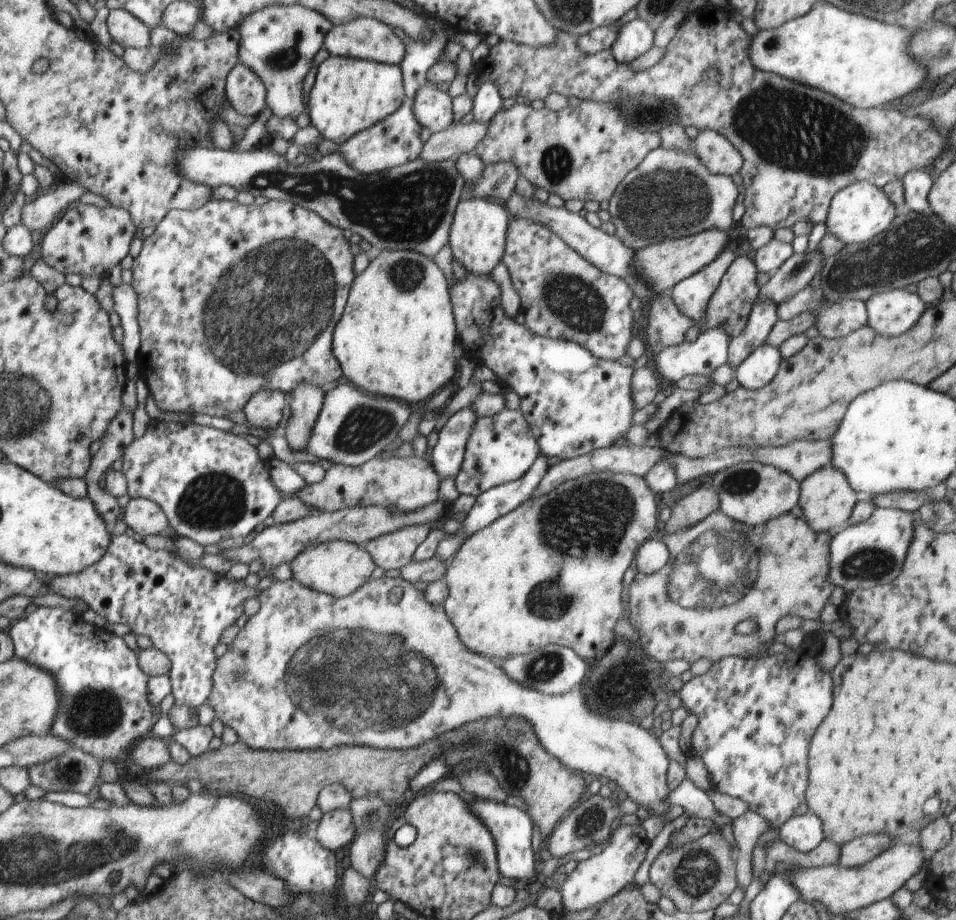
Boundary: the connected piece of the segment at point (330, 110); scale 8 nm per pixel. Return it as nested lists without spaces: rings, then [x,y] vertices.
[[[330,55],[317,68],[307,107],[311,123],[321,136],[340,144],[394,114],[402,106],[404,97],[399,65]]]

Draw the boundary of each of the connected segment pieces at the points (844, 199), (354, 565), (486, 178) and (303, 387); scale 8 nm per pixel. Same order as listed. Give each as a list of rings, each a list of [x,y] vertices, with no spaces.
[[[855,182],[846,188],[841,188],[830,202],[826,218],[827,233],[842,240],[845,245],[850,243],[860,244],[884,232],[894,222],[896,208],[892,200],[884,194],[884,190],[876,188],[869,182]]]
[[[336,540],[306,546],[290,562],[289,567],[292,571],[292,578],[296,582],[300,582],[302,586],[340,598],[352,594],[355,589],[366,583],[377,566],[365,546],[361,547],[348,541]]]
[[[514,162],[486,164],[480,180],[470,188],[464,183],[460,201],[472,199],[494,199],[502,204],[511,198],[520,172]]]
[[[300,384],[291,392],[290,417],[285,427],[285,437],[292,451],[306,451],[306,444],[322,410],[326,389],[328,388],[323,389],[314,384]]]

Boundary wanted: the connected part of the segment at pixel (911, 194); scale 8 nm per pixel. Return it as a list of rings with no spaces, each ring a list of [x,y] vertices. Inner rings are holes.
[[[925,169],[910,171],[903,176],[904,202],[912,212],[929,211],[928,194],[934,186],[934,181],[935,179]]]

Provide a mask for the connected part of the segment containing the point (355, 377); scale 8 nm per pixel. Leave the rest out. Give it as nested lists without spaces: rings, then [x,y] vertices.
[[[382,250],[380,254],[369,261],[366,270],[362,274],[355,275],[351,284],[346,307],[338,324],[335,326],[332,340],[332,350],[336,360],[343,370],[343,379],[352,383],[355,387],[366,391],[371,395],[382,395],[390,398],[398,398],[402,402],[416,404],[424,402],[427,398],[433,397],[453,380],[457,372],[456,366],[456,346],[458,346],[456,336],[456,323],[448,292],[448,282],[442,269],[436,265],[434,259],[424,256],[416,251],[410,250]]]

